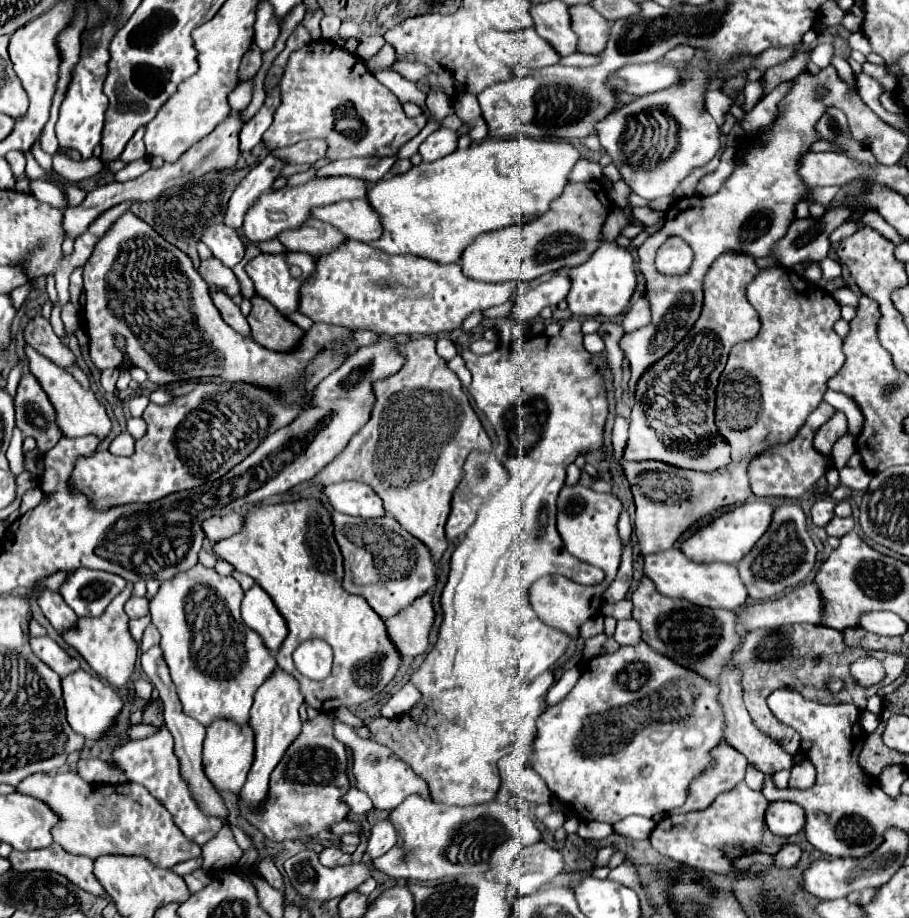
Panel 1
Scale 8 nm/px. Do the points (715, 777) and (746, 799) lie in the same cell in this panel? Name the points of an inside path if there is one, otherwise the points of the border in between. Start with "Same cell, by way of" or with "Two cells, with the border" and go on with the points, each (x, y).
Two cells, with the border (675, 813), (688, 814), (708, 809), (709, 805), (719, 795), (732, 791), (739, 783), (744, 782)

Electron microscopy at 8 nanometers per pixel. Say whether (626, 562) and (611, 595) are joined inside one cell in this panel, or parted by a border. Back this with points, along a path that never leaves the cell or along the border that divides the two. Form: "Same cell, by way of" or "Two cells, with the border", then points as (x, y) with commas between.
Same cell, by way of (624, 579)

